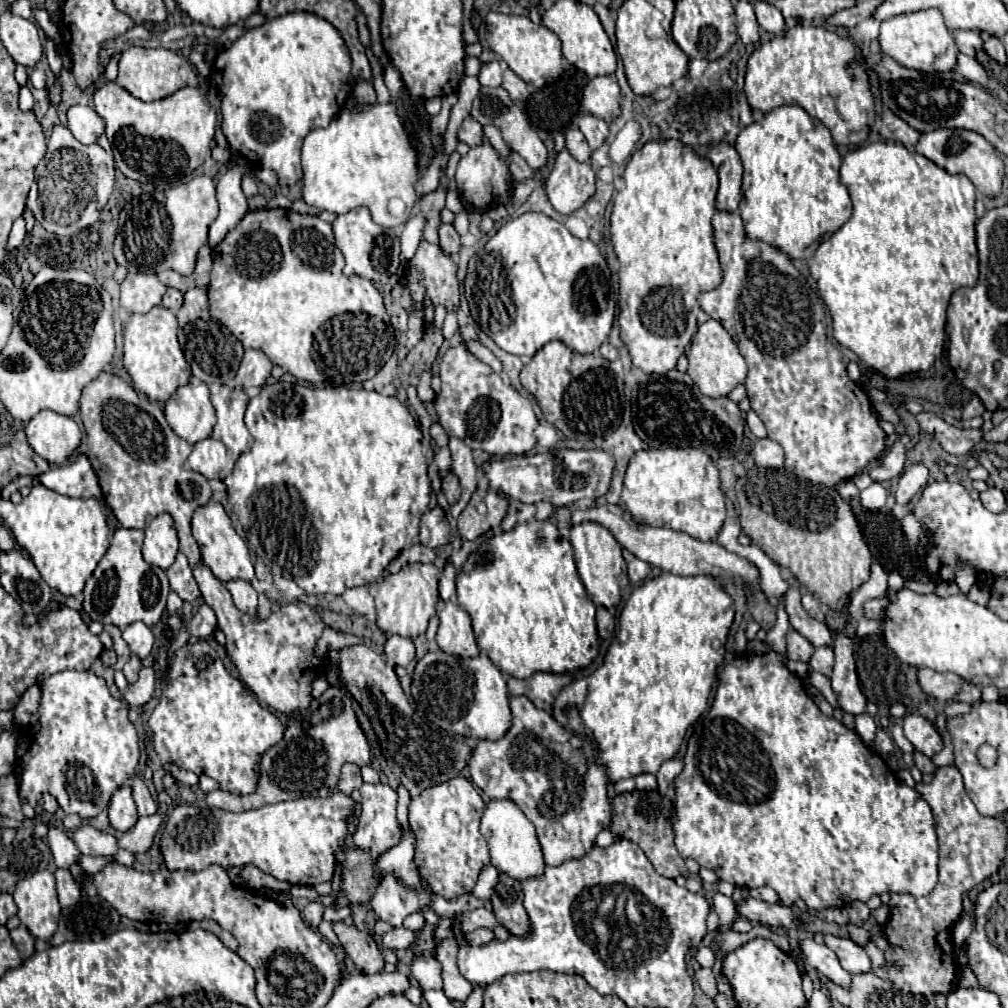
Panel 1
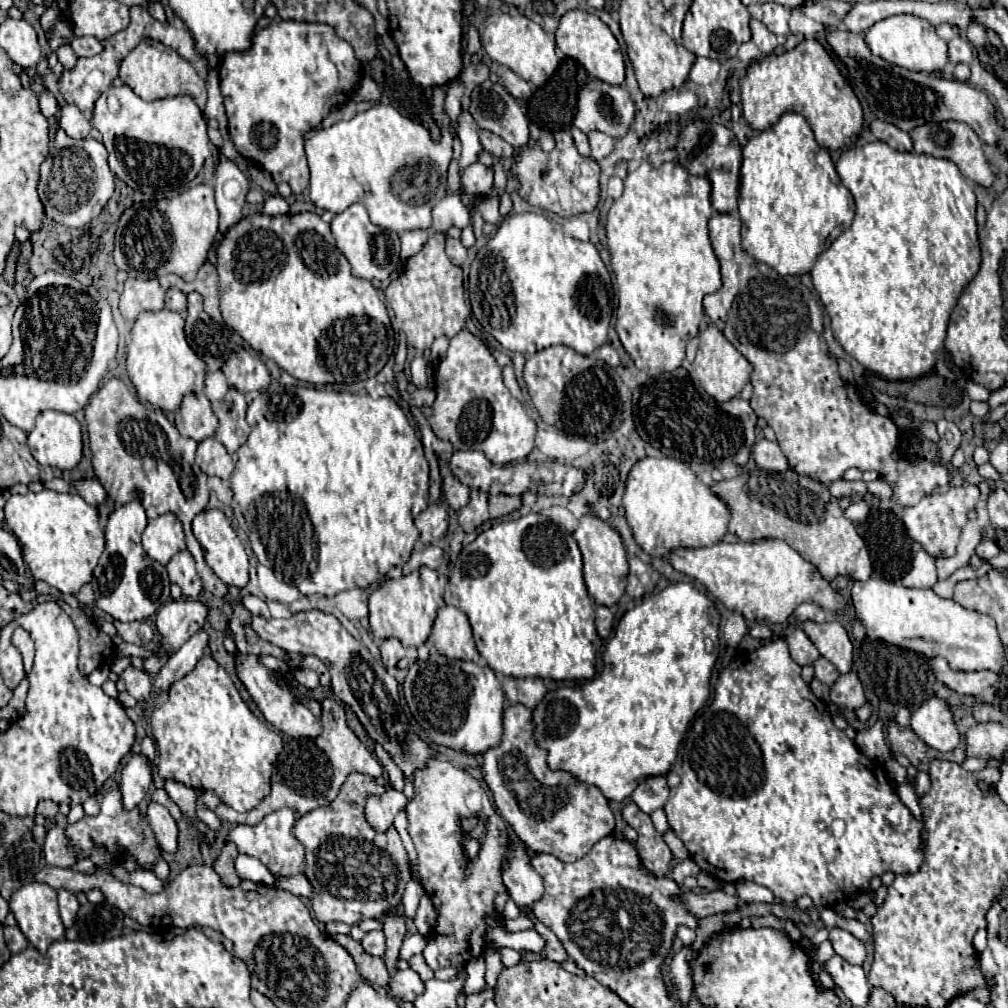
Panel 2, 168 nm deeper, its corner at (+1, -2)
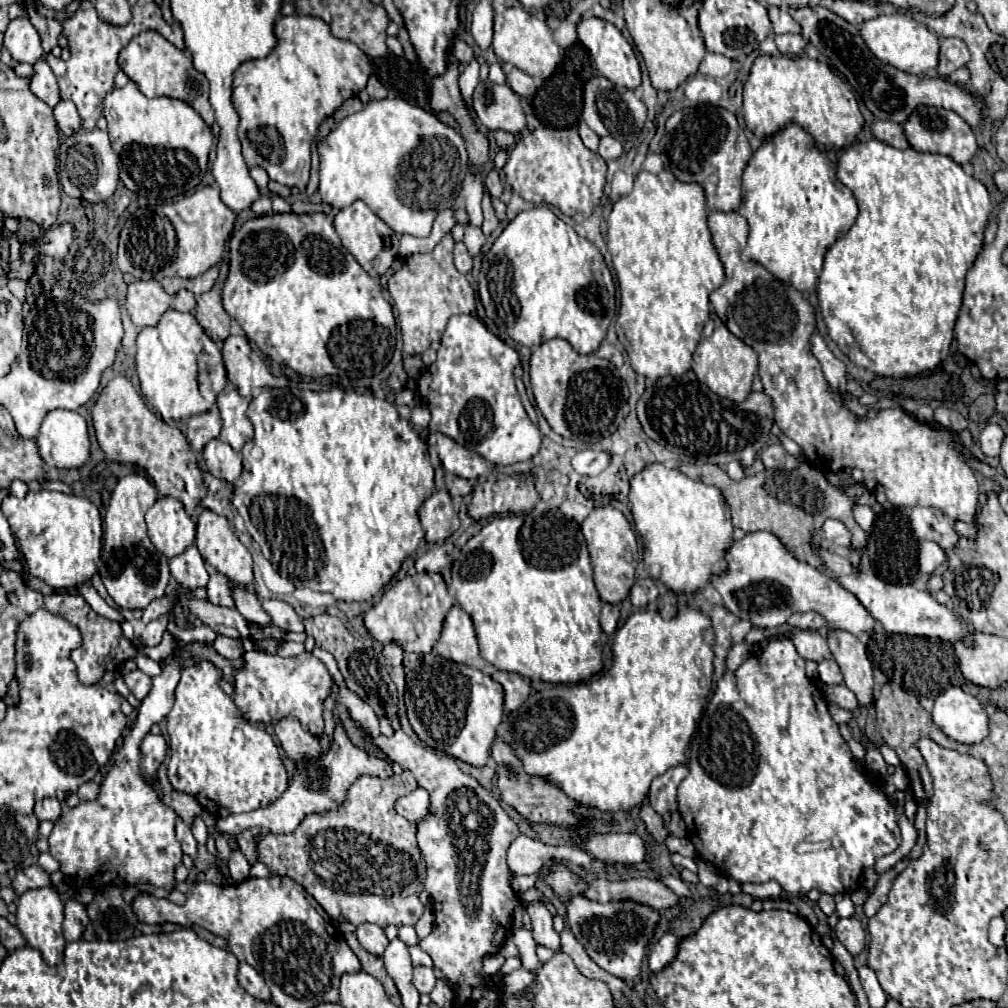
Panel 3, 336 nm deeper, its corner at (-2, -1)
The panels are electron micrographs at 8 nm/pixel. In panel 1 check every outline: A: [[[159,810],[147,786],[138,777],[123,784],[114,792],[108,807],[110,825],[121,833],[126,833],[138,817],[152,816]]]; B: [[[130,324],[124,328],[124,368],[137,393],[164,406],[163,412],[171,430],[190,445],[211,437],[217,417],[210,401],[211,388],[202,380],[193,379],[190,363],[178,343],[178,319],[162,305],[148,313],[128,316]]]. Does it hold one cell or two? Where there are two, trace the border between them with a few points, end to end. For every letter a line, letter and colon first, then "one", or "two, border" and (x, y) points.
A: two, border (130, 783), (132, 799), (139, 816)
B: two, border (193, 379), (181, 385), (162, 404)

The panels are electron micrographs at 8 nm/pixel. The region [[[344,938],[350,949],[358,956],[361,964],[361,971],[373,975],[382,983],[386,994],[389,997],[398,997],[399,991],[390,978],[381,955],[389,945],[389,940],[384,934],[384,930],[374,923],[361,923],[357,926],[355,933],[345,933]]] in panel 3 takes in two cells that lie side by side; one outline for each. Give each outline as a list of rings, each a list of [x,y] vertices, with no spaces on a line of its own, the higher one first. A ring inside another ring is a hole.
[[[361,923],[361,925],[357,926],[355,934],[363,949],[372,953],[372,955],[383,955],[384,950],[389,945],[384,930],[374,923]]]
[[[345,933],[344,938],[350,946],[350,949],[358,956],[358,960],[361,964],[361,971],[376,977],[384,986],[386,994],[388,994],[389,997],[398,997],[399,991],[394,984],[393,979],[391,979],[388,972],[386,972],[381,956],[372,955],[372,953],[365,951],[358,942],[355,933]]]

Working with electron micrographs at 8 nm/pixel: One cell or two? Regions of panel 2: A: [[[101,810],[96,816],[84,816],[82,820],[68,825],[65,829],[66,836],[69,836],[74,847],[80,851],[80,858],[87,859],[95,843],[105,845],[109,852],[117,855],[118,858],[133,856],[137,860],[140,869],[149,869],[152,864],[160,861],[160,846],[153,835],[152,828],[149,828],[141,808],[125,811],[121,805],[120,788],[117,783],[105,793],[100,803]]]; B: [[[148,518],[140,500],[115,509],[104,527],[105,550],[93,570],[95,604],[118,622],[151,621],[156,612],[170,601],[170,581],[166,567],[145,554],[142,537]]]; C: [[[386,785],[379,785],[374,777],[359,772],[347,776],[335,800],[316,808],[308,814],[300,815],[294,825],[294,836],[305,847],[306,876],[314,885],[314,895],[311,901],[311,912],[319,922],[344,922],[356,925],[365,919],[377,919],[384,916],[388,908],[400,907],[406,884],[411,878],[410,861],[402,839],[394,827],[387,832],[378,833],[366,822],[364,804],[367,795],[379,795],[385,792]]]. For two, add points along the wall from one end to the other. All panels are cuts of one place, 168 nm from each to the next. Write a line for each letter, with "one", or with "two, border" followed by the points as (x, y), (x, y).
A: one
B: one
C: one

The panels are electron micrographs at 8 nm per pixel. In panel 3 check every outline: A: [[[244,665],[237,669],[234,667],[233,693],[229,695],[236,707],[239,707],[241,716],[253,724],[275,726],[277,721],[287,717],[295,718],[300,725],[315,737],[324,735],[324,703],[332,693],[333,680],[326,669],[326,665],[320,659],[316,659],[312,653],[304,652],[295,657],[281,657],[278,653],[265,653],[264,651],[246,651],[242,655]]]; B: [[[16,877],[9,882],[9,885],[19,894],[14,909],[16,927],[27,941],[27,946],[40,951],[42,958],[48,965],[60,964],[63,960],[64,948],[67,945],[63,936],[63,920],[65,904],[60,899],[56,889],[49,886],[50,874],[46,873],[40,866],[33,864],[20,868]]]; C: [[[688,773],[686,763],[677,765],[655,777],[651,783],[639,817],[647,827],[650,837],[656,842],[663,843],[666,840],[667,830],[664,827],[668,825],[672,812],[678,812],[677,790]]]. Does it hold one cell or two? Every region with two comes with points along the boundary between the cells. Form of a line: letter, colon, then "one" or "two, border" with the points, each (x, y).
A: one
B: two, border (48, 886), (28, 889), (19, 894)
C: two, border (646, 800), (655, 812), (665, 824)

